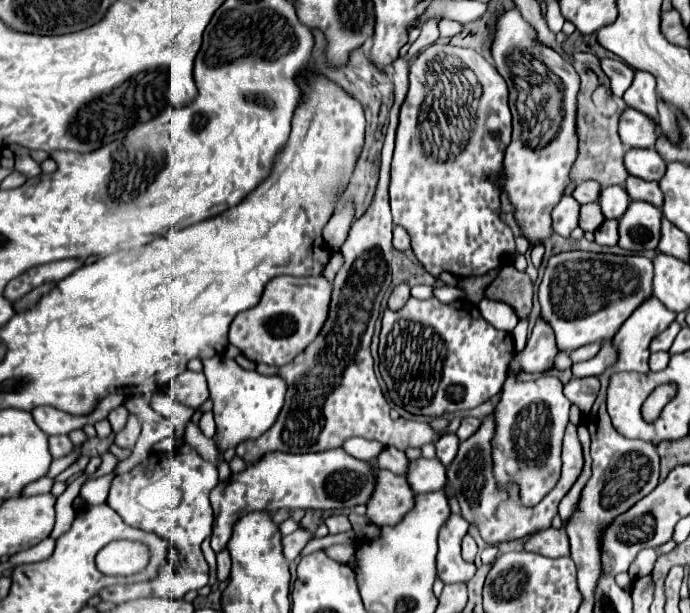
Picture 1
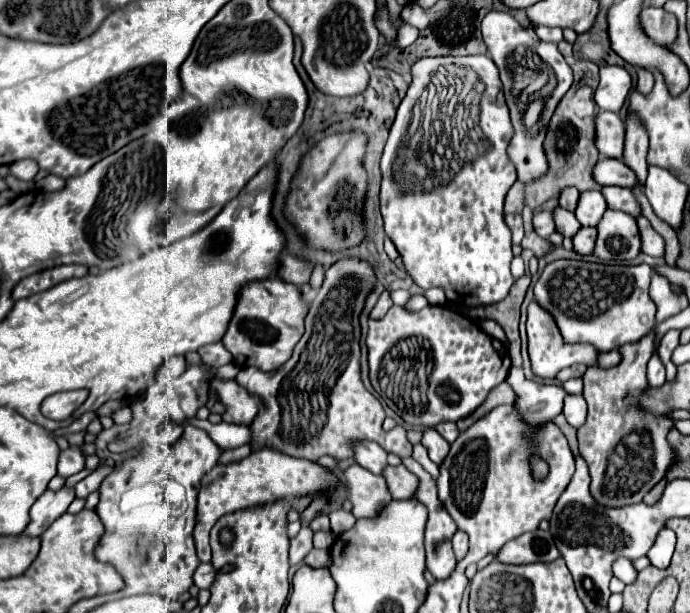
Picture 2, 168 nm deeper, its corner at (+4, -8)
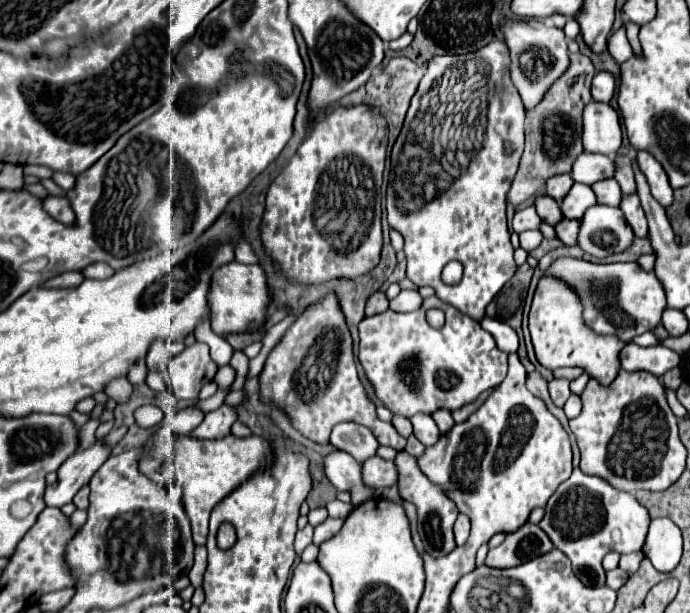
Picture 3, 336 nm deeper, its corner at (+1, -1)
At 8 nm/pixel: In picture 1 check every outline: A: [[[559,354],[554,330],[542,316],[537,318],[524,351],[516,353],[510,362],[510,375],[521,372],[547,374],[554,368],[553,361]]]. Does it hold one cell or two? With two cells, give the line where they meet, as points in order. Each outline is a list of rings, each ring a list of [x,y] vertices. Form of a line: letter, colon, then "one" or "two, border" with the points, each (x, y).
A: one

